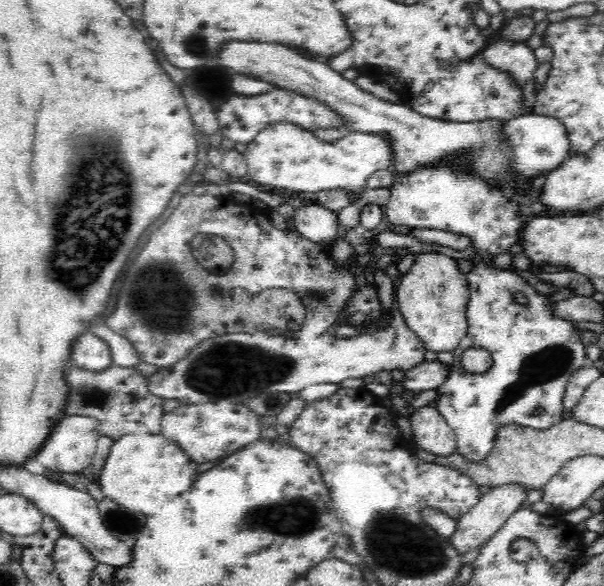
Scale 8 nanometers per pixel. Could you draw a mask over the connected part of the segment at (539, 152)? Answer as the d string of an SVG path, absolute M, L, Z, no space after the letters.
M529 111L520 117L502 122L501 139L505 139L511 147L511 173L515 173L517 177L536 177L542 171L556 169L564 160L571 157L568 153L571 145L567 129L559 119Z

